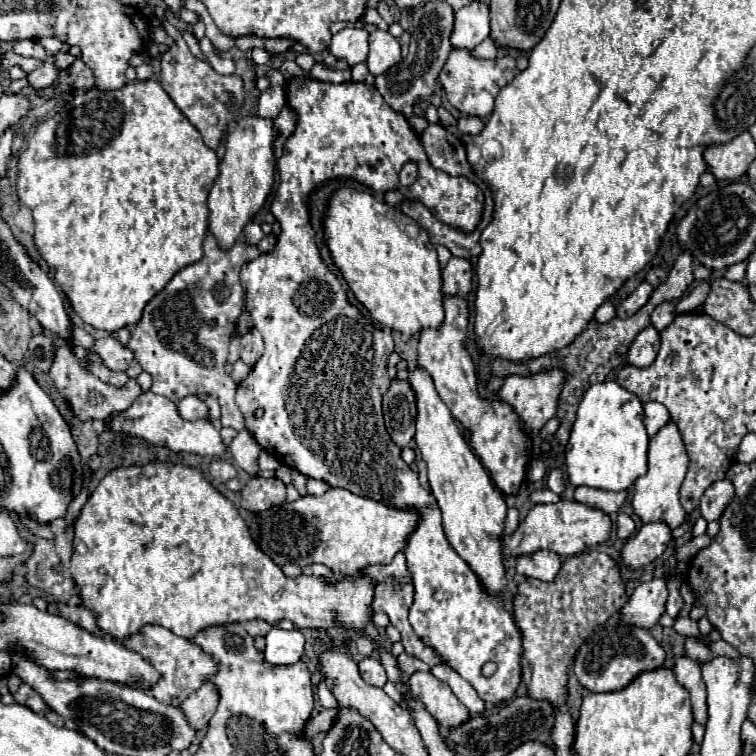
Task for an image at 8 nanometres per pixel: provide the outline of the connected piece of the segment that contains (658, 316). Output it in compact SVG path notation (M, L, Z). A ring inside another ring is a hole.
M670 301L660 303L660 305L654 309L654 313L652 313L652 325L654 325L658 331L662 331L662 329L666 329L666 327L672 323L674 317L676 317L674 303L670 303Z

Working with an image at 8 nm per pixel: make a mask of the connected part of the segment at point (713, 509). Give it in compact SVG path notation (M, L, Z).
M722 479L722 481L716 481L712 483L702 499L700 499L700 512L702 517L707 522L717 521L724 511L724 507L730 503L734 495L734 485L728 481L728 479Z

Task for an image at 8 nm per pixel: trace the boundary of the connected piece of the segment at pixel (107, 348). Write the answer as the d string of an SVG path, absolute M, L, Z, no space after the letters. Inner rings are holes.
M104 337L98 339L94 343L96 353L100 355L100 359L104 361L104 365L112 371L126 371L130 367L130 363L134 361L134 353L130 347L122 345L116 337Z

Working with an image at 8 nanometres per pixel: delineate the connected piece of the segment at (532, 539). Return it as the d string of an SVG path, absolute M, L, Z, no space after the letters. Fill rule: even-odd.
M560 499L558 503L532 507L526 519L520 523L520 527L514 531L514 535L502 537L502 553L506 557L516 557L516 555L528 555L538 549L550 549L558 555L570 557L608 541L610 531L612 531L612 521L604 511L592 509L578 501Z

